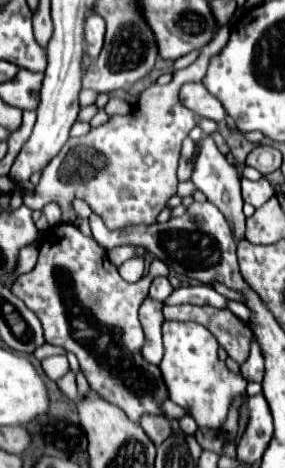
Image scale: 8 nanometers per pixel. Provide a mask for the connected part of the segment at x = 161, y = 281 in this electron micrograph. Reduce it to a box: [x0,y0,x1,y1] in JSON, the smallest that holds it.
[150,276,172,302]

